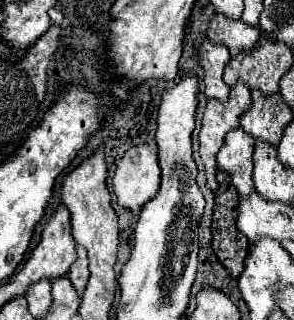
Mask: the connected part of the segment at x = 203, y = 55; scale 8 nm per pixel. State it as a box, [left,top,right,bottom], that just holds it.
[197,36,231,100]

